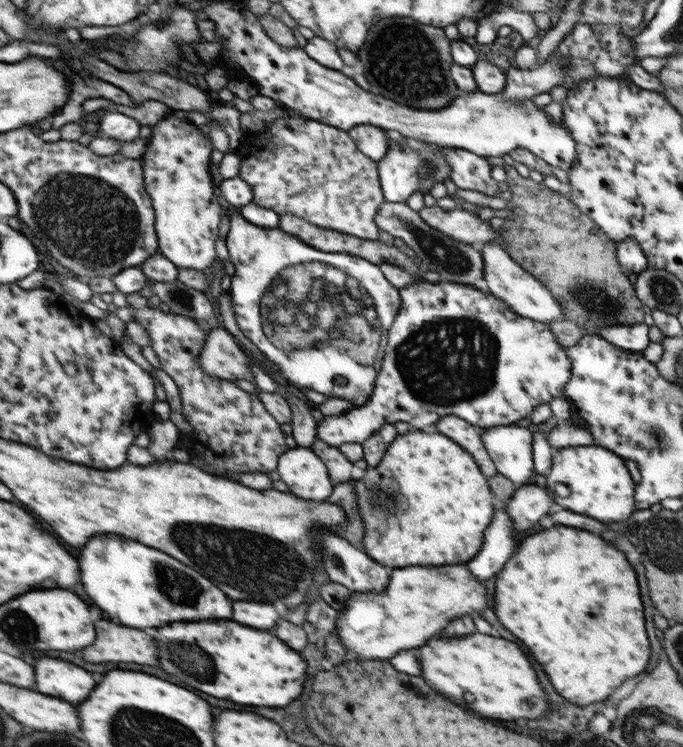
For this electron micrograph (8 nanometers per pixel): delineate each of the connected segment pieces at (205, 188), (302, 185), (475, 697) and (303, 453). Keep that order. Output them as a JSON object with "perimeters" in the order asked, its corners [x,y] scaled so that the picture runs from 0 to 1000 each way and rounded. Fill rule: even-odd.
{"perimeters":[[[[250,150],[245,159],[223,171],[215,187],[214,205],[206,212],[214,232],[215,261],[225,281],[225,305],[231,337],[259,359],[277,359],[287,363],[300,361],[315,348],[315,319],[318,303],[324,297],[324,276],[315,268],[312,246],[306,238],[306,182],[294,179],[286,167],[265,163]]],[[[408,155],[387,169],[385,174],[387,178],[378,181],[381,189],[376,190],[373,183],[357,186],[357,193],[348,199],[348,205],[353,203],[363,190],[372,190],[379,195],[375,203],[357,210],[350,209],[347,232],[347,237],[359,241],[370,254],[373,273],[400,281],[407,289],[429,286],[467,305],[493,308],[534,321],[552,320],[553,301],[549,300],[548,290],[555,276],[564,269],[553,244],[553,222],[526,203],[523,194],[512,187],[511,178],[438,155]]],[[[701,846],[678,854],[634,854],[613,867],[613,892],[619,910],[625,910],[637,926],[713,961],[786,961],[801,950],[772,878],[745,857],[707,851]]],[[[433,597],[408,609],[407,635],[423,659],[444,669],[473,671],[488,656],[473,616],[455,600]]]]}

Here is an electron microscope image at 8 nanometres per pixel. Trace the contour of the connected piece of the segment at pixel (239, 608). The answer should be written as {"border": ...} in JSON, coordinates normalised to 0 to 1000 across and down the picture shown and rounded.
{"border":[[[344,806],[344,825],[338,825],[344,833],[373,841],[373,843],[394,843],[406,833],[406,819],[397,809],[382,806]]]}

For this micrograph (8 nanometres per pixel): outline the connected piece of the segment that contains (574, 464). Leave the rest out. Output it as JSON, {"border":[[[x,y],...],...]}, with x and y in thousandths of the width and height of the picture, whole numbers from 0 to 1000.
{"border":[[[877,596],[816,601],[805,613],[807,624],[796,635],[799,652],[810,669],[845,688],[857,688],[877,699],[912,699],[930,680],[930,637],[918,632],[911,610]]]}

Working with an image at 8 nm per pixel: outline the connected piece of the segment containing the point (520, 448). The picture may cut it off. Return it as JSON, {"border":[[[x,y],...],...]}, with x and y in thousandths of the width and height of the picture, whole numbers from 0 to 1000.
{"border":[[[728,569],[704,574],[704,585],[729,635],[739,637],[755,653],[772,648],[780,624],[777,581],[769,572]]]}

